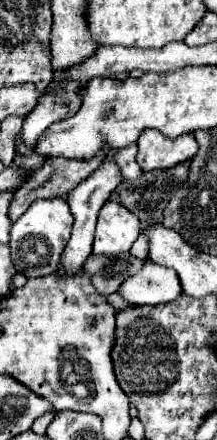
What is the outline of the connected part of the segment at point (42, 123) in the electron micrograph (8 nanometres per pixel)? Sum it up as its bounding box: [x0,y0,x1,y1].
[21,82,81,146]

